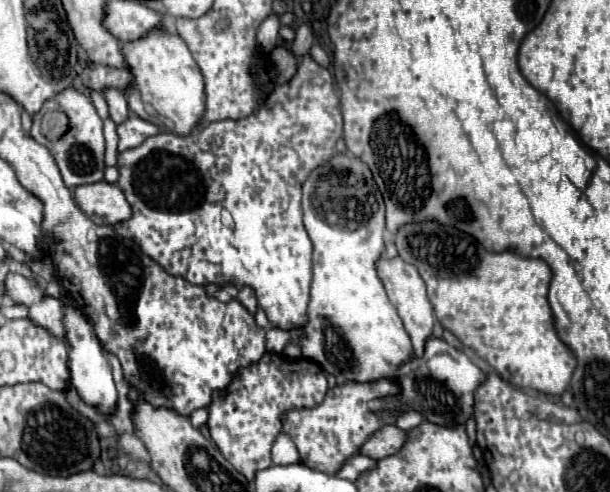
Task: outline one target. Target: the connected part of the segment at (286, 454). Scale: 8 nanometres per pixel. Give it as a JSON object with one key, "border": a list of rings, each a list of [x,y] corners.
{"border":[[[279,435],[275,445],[273,445],[273,463],[275,465],[291,465],[291,463],[299,463],[299,453],[293,445],[293,441],[287,437],[287,435]]]}

